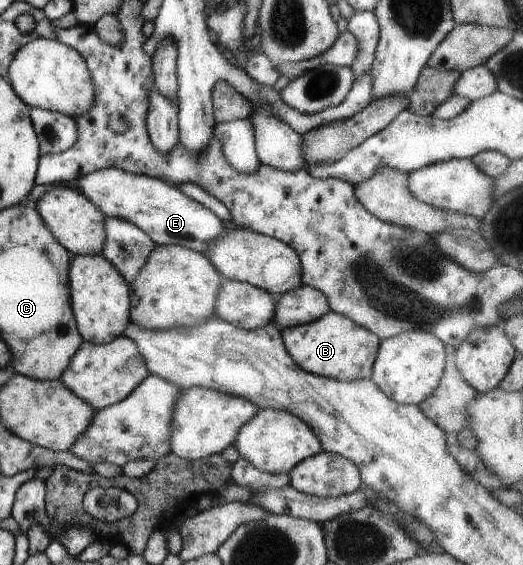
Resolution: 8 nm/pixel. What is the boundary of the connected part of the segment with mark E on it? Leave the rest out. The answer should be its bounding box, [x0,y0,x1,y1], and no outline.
[58,167,228,253]

